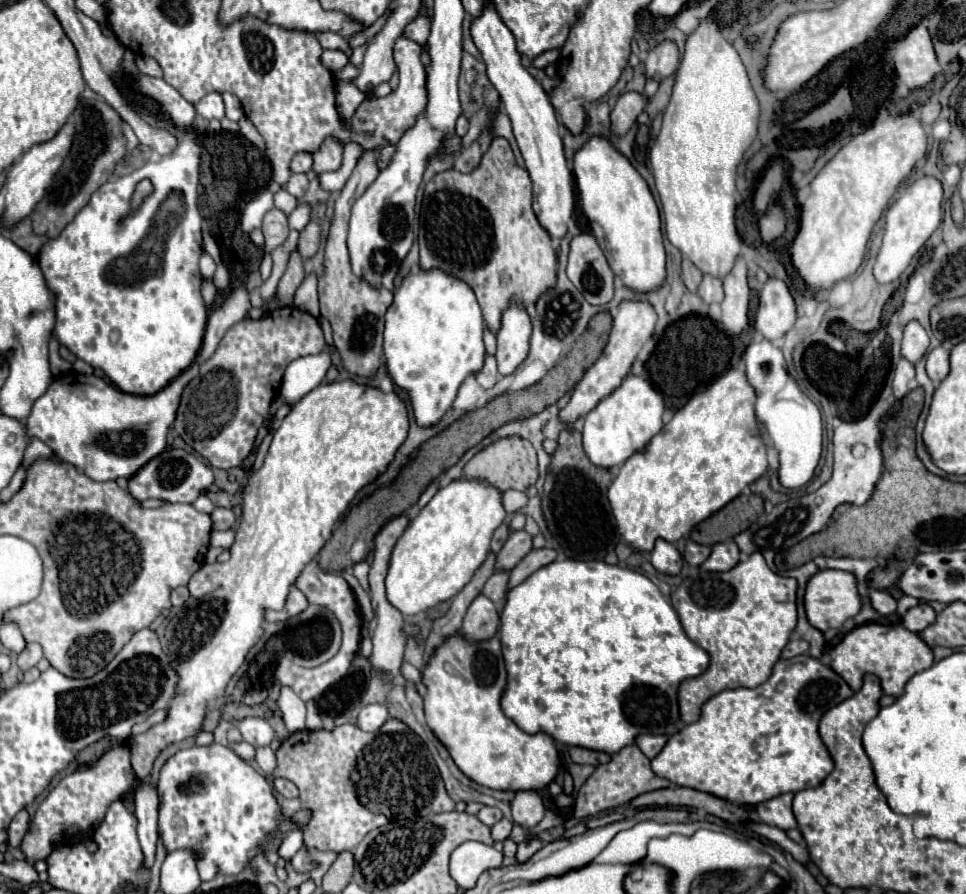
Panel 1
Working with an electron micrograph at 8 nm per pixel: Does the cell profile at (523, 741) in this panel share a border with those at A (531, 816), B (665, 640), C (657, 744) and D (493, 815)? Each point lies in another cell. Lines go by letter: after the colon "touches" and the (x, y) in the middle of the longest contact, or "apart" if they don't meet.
A: touches (527, 789)
B: touches (501, 706)
C: apart
D: apart

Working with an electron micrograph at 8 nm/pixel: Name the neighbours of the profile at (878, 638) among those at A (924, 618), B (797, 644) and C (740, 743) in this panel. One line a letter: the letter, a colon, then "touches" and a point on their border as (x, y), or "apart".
A: touches (908, 629)
B: apart
C: touches (840, 676)

